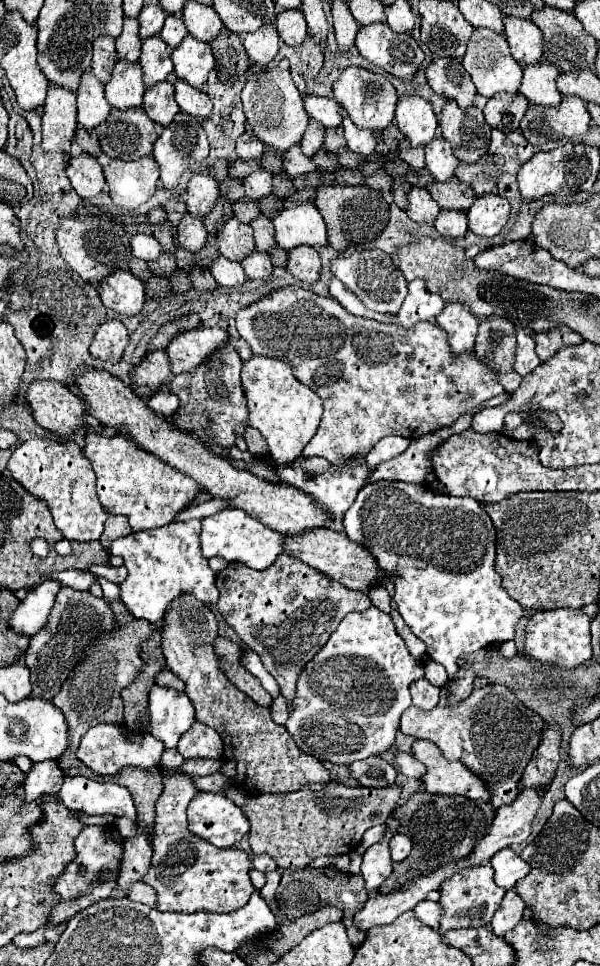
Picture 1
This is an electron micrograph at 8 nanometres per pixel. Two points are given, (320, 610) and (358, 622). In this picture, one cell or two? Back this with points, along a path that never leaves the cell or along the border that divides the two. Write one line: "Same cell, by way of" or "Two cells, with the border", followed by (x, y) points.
Two cells, with the border (307, 663), (313, 659), (319, 649), (325, 646), (329, 637), (337, 630), (339, 623), (349, 613), (366, 611), (372, 604)

